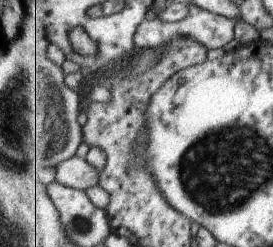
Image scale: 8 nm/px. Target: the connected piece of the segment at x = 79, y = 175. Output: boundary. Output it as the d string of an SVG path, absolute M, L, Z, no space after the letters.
M75 156L61 162L52 176L59 184L86 192L89 188L100 185L100 174L86 158Z

